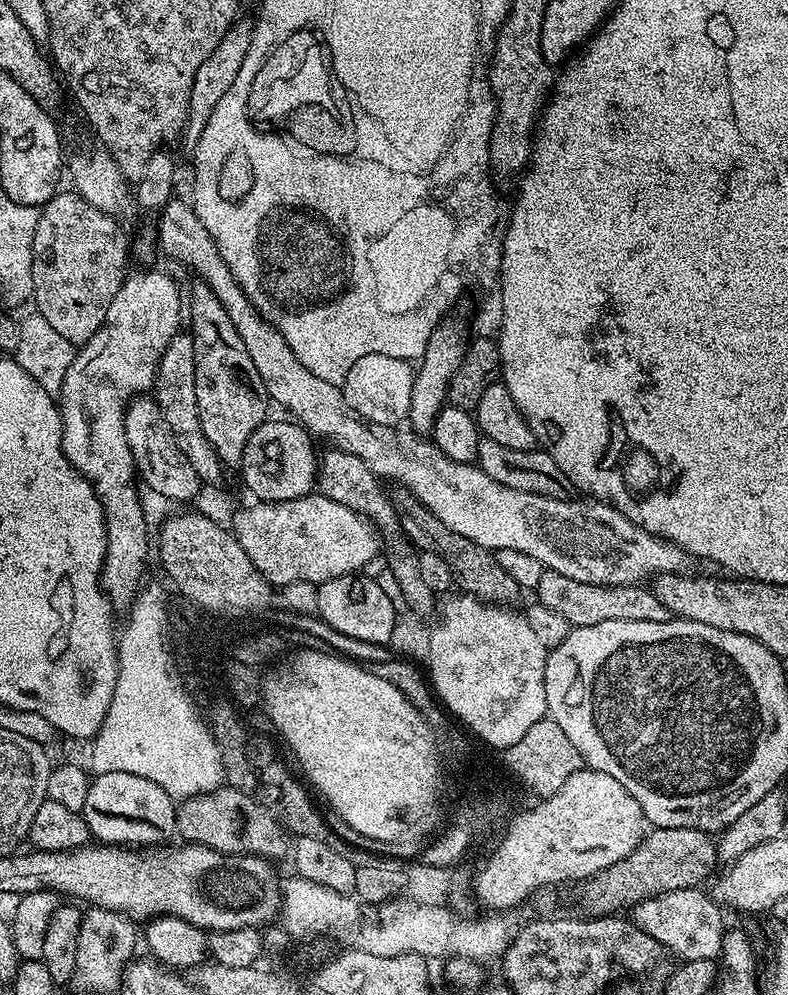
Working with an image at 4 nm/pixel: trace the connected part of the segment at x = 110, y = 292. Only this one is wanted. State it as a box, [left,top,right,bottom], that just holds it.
[32,190,130,346]

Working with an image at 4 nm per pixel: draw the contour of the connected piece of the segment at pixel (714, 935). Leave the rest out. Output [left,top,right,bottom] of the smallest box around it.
[633,887,724,961]

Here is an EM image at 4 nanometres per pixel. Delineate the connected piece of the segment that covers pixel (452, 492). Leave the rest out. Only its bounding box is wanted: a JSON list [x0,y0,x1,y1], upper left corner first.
[158,198,694,586]

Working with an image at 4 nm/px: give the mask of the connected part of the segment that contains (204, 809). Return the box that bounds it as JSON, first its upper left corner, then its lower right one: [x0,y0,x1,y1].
[177,786,292,860]

